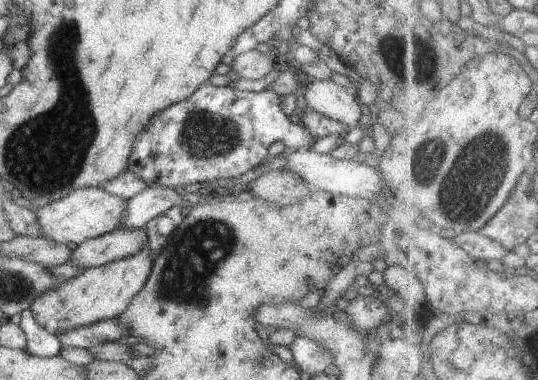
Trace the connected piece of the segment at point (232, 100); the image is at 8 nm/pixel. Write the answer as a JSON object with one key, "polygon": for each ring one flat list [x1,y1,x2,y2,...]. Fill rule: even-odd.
{"polygon":[[209,84,196,89,186,100,165,108,150,119,134,141,127,170,143,178,148,187,200,187,208,191,210,182,214,180,239,178,248,170,267,162,268,147,278,140,285,144,287,152,309,148,316,138,300,122,292,123,288,117,280,107,280,95,272,89,256,92]]}

